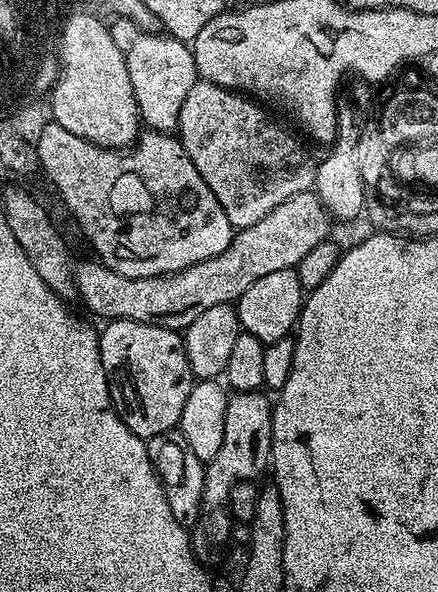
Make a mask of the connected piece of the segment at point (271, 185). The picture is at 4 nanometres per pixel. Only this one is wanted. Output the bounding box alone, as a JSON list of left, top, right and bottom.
[177,80,316,229]

